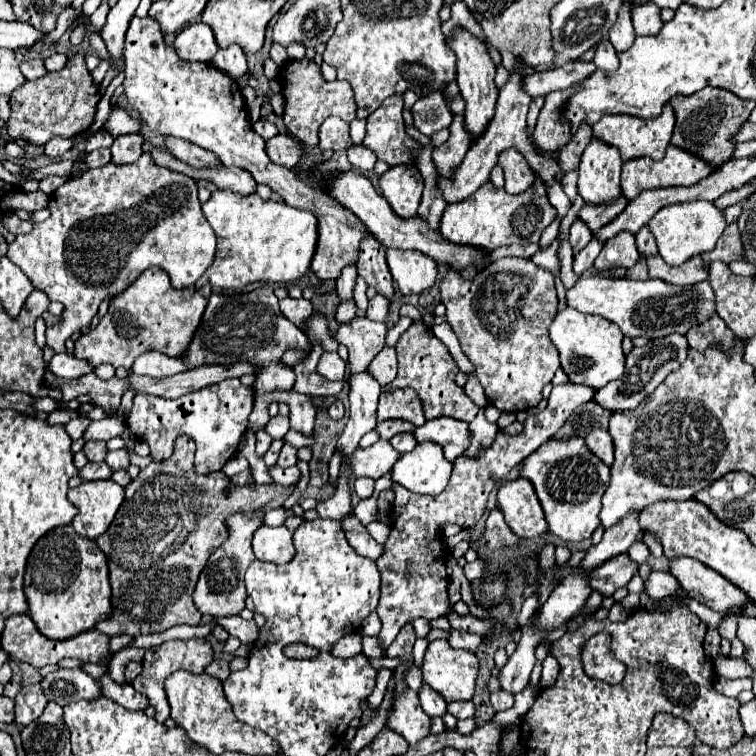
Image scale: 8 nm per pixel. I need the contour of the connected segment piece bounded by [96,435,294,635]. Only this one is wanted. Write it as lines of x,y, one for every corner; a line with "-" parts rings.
180,435
176,439
176,449
170,459
162,463
150,463
146,469
140,471
136,479
132,479
132,483
126,487
126,499
118,509
112,525
104,535
96,539
98,547
108,559
112,585
112,615
96,625
100,633
146,635
162,633
174,625
198,625
202,613
194,607
192,601
194,587
198,575
202,573
202,567
206,567
206,559
210,557
210,553
228,537
226,519
234,513
268,513
272,509
278,509
294,491
294,487
282,485
256,485
256,489
234,487
230,483
230,477
226,477
222,471
210,475
194,473
192,461
194,441
188,435

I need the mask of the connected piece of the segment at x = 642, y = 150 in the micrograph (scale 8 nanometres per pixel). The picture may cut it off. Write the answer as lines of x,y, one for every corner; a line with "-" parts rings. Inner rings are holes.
666,103
666,107
662,109
662,115
658,115
658,119
634,119
634,115
606,115
602,121
592,125
594,137
620,149
622,161
628,161
634,157
662,159
666,155
666,147
670,145
672,129
674,129
674,111
672,111
670,103

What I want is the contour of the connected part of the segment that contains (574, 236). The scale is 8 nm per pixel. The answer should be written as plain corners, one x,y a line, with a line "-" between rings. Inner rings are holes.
576,219
572,223
572,227
570,227
570,237
568,237
568,241
570,241
572,249
574,249
574,255
580,249
584,249
590,239
592,239
592,231
586,227
586,223
582,223
582,219

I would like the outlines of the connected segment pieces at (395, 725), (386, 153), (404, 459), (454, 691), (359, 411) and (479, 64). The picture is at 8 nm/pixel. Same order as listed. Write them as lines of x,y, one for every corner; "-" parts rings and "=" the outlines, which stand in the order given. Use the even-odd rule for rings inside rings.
406,689
402,695
398,695
394,703
394,713
388,719
386,727
390,727
410,745
414,745
430,735
430,723
432,719
422,711
422,705
418,703
418,693
=
392,95
368,117
364,145
372,149
378,161
388,165
414,165
412,150
420,148
410,135
402,135
402,95
=
418,443
414,451
402,455
398,463
394,463
392,481
420,495
438,495
446,487
450,479
450,471
452,471
452,463
444,457
444,451
442,447
438,447
438,443
=
432,641
424,655
424,683
438,691
446,703
472,699
478,677
474,653
454,649
448,641
=
368,373
348,375
350,385
350,419
344,433
338,439
338,449
342,449
344,459
354,453
358,441
376,427
376,407
380,397
380,383
=
456,25
454,27
454,33
452,37
446,39
448,47
454,51
458,63
458,87
460,87
460,95
464,97
466,101
466,113
464,113
464,119
466,119
466,129
478,137
488,121
492,119
494,115
494,105
496,105
496,99
498,99
498,89
494,85
494,75
496,75
496,65
492,63
490,59
490,53
488,53
488,47
486,43
482,43
476,35
472,35
466,27
460,27

